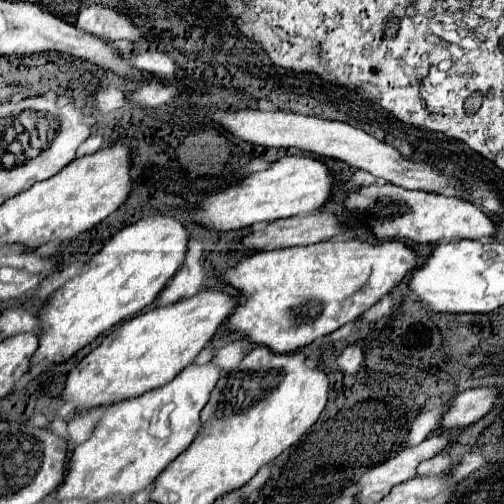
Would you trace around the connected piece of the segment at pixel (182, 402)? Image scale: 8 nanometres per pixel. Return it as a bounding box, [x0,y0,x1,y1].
[56,364,220,500]

